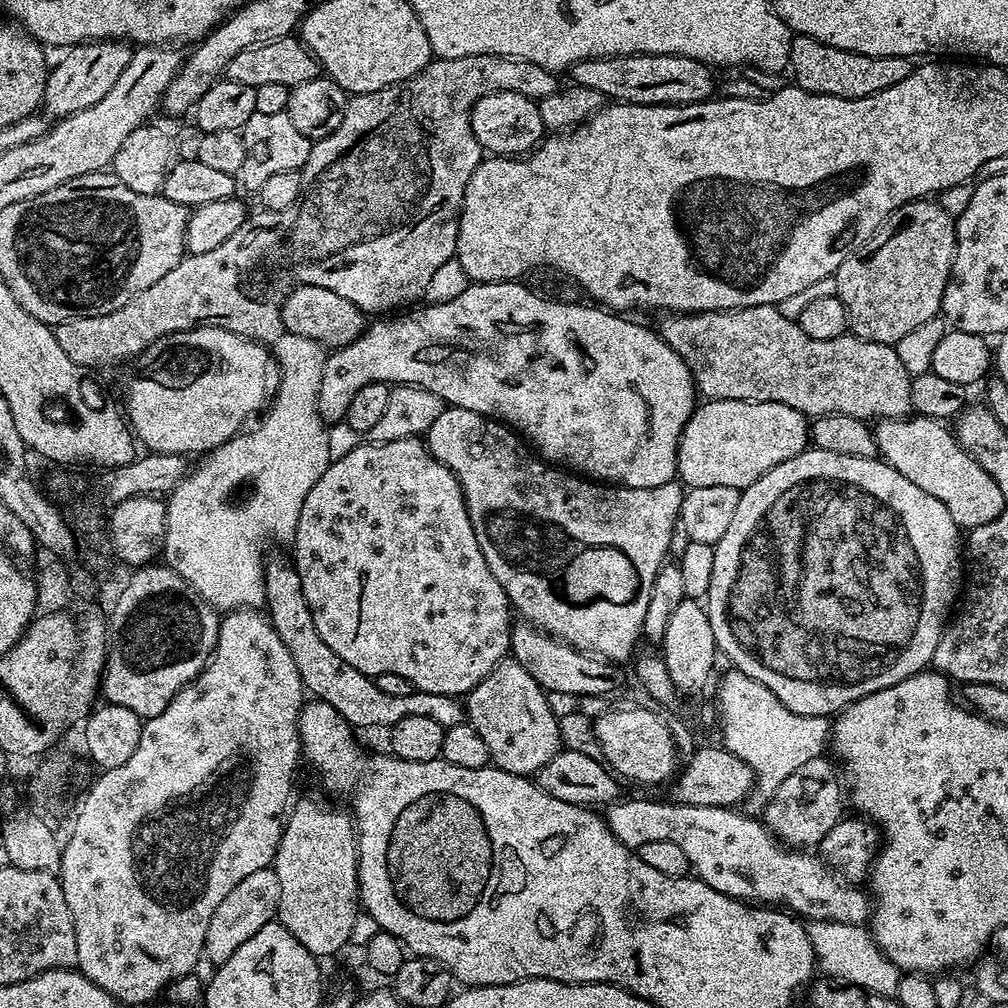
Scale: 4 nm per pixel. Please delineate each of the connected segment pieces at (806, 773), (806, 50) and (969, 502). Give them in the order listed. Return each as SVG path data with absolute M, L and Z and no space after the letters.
M826 756L798 766L768 800L762 811L765 827L787 847L814 848L843 819L844 788L837 765Z
M793 35L790 46L790 58L787 63L792 68L795 87L822 94L853 100L878 94L882 90L890 90L890 86L898 86L902 78L912 73L914 64L906 56L867 56L850 50L838 50L838 46L826 46L826 42L818 42L818 38Z
M915 414L902 420L879 421L874 428L877 453L885 464L898 470L898 474L910 478L914 486L938 498L938 502L950 510L950 518L954 518L960 529L986 526L986 522L994 522L994 518L1006 510L1006 498L1002 490L998 490L998 482L994 482L994 478L990 478L990 474L986 474L956 441L955 435L944 428L947 427L939 420Z

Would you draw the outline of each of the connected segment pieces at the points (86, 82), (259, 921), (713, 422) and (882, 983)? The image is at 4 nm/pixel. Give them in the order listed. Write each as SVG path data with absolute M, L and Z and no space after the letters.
M93 40L67 49L61 55L64 57L57 64L55 61L54 67L49 71L43 111L49 117L63 118L72 116L78 110L86 110L86 106L94 106L94 102L102 102L102 98L110 94L114 82L118 82L122 70L130 66L132 54L133 49L118 40Z
M273 867L256 870L246 878L242 878L242 881L222 898L221 905L214 910L214 915L210 918L204 939L204 953L207 960L209 959L214 966L224 964L247 939L252 938L262 926L275 919L280 902L281 883Z
M704 400L692 411L680 435L676 474L688 488L734 486L743 490L774 466L805 451L809 444L809 417L782 402Z
M814 920L807 925L807 929L821 973L873 990L895 990L898 986L902 975L900 969L884 956L883 950L877 946L871 931L864 924Z

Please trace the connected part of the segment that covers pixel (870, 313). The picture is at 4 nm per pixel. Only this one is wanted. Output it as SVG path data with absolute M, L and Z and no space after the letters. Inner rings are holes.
M935 199L911 200L891 212L880 223L880 229L845 258L834 277L834 292L846 306L851 335L894 346L922 322L937 319L955 253L956 221Z

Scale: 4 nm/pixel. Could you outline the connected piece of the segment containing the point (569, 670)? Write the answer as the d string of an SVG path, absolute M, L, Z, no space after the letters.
M516 622L512 625L511 659L520 664L538 682L545 693L561 692L564 696L605 696L614 691L620 684L620 672L615 663L601 657L581 652L565 640L557 640L540 628L527 622Z

